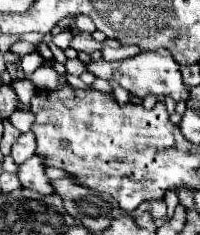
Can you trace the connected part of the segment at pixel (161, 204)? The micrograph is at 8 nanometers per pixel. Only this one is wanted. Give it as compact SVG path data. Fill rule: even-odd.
M164 199L143 202L129 215L136 217L141 216L145 212L151 213L154 219L161 219L167 214L166 202Z

